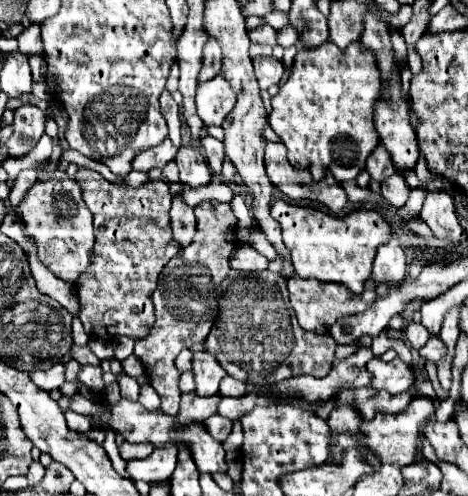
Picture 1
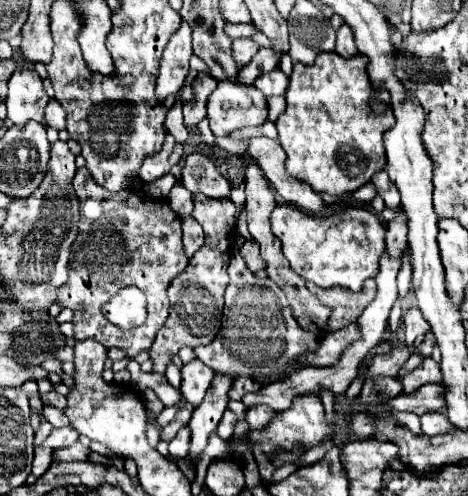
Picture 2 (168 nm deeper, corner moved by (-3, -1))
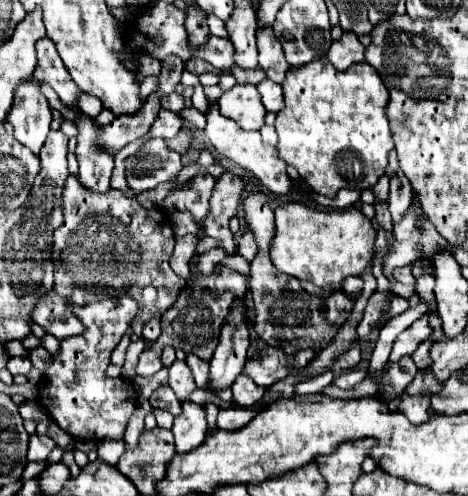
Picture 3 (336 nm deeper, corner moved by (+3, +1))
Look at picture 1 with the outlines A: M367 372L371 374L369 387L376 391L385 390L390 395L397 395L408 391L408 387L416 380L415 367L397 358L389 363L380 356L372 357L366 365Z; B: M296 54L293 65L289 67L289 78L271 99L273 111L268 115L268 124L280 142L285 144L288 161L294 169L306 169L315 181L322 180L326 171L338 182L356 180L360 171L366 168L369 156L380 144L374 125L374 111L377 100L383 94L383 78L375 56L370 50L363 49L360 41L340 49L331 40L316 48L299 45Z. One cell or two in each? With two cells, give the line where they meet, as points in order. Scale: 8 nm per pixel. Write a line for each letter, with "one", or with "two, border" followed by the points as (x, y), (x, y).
A: one
B: one

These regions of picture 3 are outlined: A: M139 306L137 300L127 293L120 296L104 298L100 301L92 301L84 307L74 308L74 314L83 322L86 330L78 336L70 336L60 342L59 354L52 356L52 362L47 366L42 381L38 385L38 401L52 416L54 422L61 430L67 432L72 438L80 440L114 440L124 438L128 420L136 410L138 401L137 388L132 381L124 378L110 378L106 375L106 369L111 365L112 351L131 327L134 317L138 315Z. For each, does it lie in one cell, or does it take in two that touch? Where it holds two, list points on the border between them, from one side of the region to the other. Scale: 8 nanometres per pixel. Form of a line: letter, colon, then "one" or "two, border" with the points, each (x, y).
A: one

